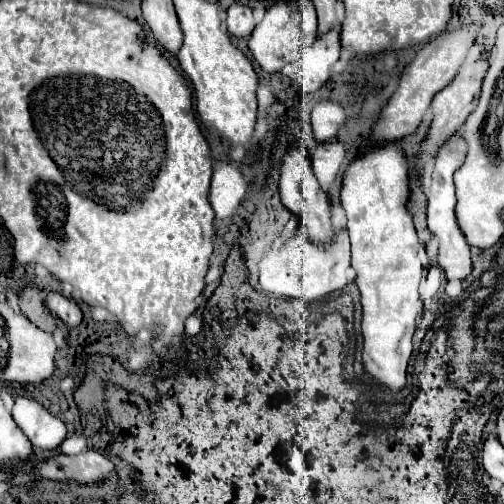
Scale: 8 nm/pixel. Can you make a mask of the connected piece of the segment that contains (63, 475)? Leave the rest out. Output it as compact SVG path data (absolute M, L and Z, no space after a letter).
M97 451L81 455L55 455L35 467L35 473L53 481L73 481L77 485L101 483L115 475L115 465Z

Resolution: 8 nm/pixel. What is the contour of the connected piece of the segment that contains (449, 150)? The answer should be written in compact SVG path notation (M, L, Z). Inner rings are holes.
M457 133L449 141L445 141L445 145L439 149L439 153L437 153L435 161L433 161L431 185L427 189L427 225L429 225L429 233L439 243L437 263L445 271L447 281L455 281L455 279L461 281L461 279L469 277L471 271L473 271L473 263L471 263L471 255L469 255L469 245L465 243L465 237L461 235L461 231L457 227L457 221L455 221L455 215L453 215L453 207L455 207L453 171L463 163L463 157L465 157L465 141Z

